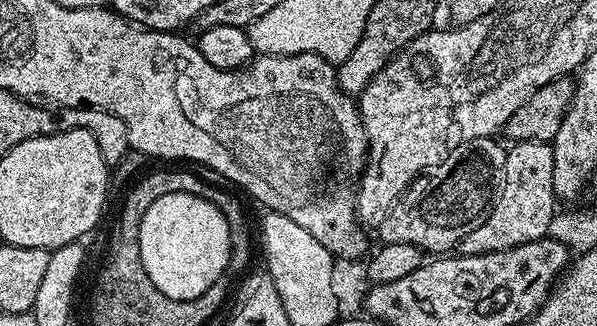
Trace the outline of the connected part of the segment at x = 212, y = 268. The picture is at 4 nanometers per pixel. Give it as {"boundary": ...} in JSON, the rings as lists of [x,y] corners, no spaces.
{"boundary":[[[177,191],[160,197],[148,205],[148,213],[140,221],[140,261],[156,289],[162,295],[173,299],[195,299],[204,293],[216,280],[226,275],[226,266],[230,263],[230,222],[212,205],[210,199],[194,195],[191,191]]]}

